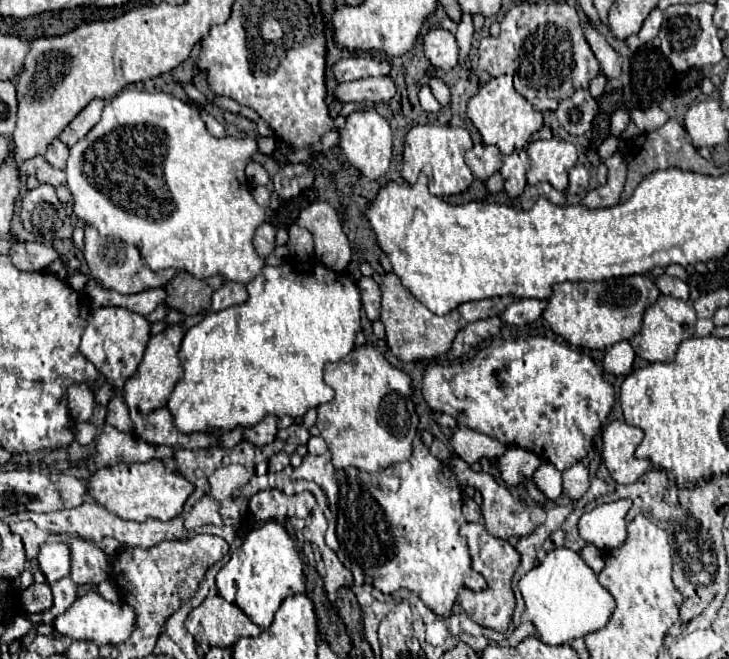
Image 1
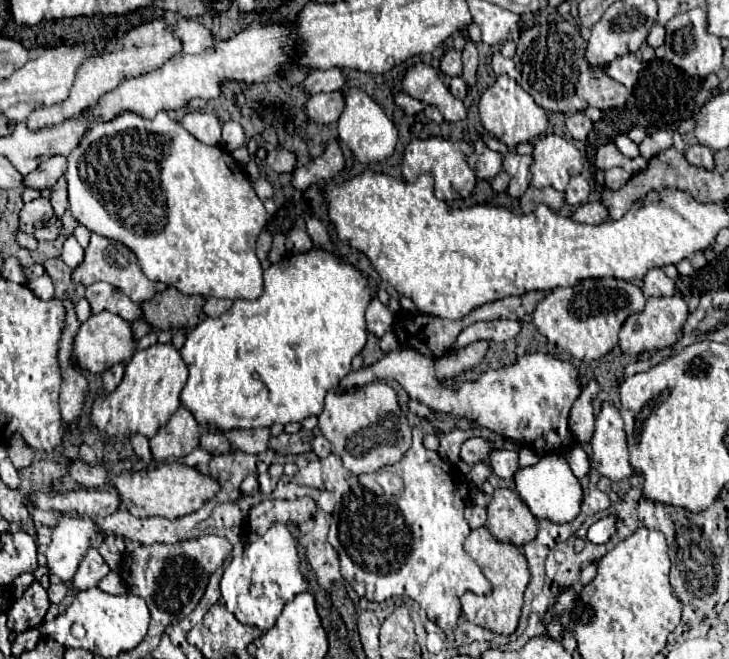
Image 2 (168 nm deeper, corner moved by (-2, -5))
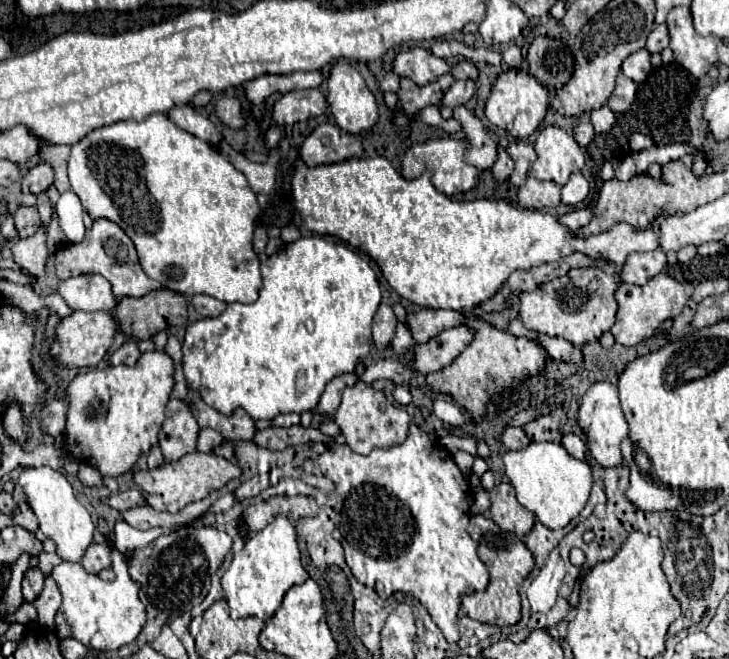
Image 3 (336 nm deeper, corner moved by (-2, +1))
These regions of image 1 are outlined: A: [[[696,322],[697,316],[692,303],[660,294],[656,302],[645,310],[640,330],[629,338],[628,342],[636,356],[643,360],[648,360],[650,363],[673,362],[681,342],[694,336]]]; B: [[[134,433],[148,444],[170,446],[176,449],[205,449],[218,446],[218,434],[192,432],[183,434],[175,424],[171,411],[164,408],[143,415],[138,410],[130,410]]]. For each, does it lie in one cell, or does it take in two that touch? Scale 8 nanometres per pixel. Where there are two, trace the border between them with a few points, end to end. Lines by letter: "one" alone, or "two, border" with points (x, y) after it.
A: one
B: one

